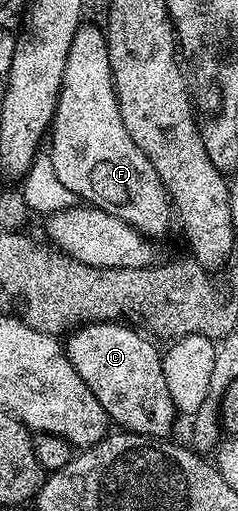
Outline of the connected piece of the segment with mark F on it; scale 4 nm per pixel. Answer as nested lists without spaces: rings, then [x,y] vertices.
[[[79,25],[73,40],[69,40],[69,56],[65,60],[61,92],[49,127],[49,155],[54,171],[57,172],[61,183],[75,194],[76,199],[117,216],[137,228],[137,232],[141,232],[145,237],[158,240],[170,232],[171,222],[173,226],[171,195],[163,186],[161,176],[157,176],[157,168],[153,168],[149,156],[141,152],[141,148],[133,144],[133,136],[125,132],[125,120],[121,120],[119,101],[115,95],[115,81],[111,75],[107,35],[100,27],[98,30],[95,26],[87,25]]]

